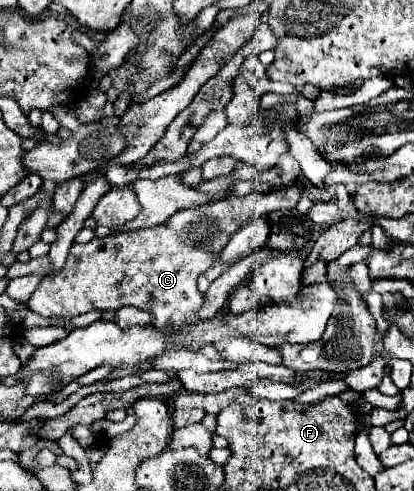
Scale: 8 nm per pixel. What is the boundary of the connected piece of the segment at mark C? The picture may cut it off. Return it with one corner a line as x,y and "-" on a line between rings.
167,225
131,231
131,233
119,233
109,235
103,239
93,239
85,245
71,245
65,271
61,275
49,275
41,281
41,287
31,295
27,307
43,317
77,317
83,313
89,313
93,309
97,311
117,311
121,307
137,307
143,311
149,311
153,315
153,327
167,331
167,329
183,329
191,323
201,321
197,317
197,311
203,305
203,295
197,291
197,277
205,273
219,255
201,251
197,247
187,247

